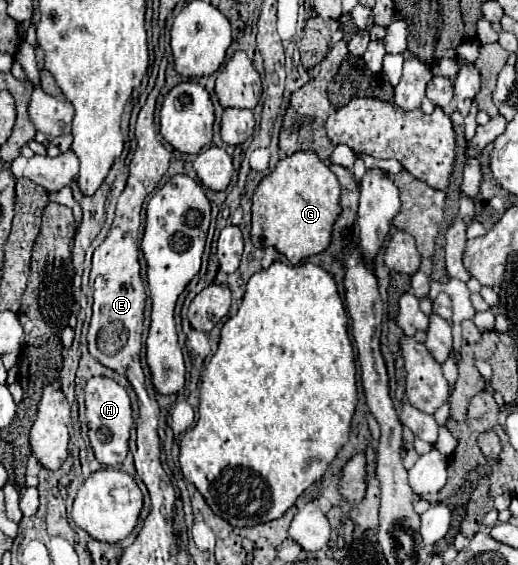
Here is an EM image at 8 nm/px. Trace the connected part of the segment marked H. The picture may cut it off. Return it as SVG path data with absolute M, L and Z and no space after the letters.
M92 377L86 383L84 395L86 395L86 417L88 417L88 427L90 427L88 437L90 437L94 455L102 465L116 467L128 455L128 439L130 439L132 423L134 423L130 397L122 385L118 385L114 379L108 379L108 377Z

